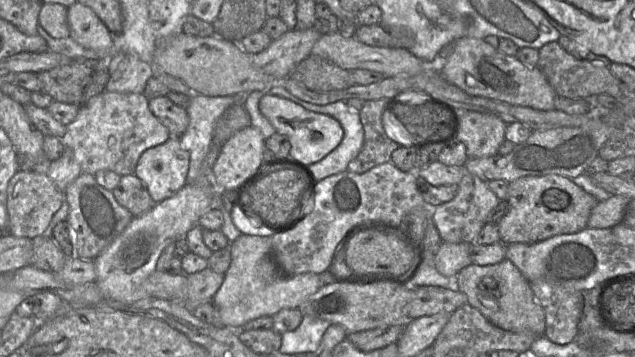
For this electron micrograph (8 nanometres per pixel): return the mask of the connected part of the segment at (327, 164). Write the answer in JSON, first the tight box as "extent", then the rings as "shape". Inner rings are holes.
{"extent":[267,86,364,181],"shape":[[[274,86],[267,91],[271,95],[289,99],[307,110],[329,115],[341,124],[343,139],[339,146],[322,160],[309,165],[318,181],[348,170],[349,163],[358,156],[364,144],[360,111],[349,107],[343,100],[324,105],[312,104],[294,96],[283,86]]]}

